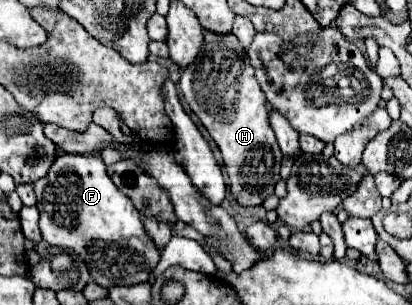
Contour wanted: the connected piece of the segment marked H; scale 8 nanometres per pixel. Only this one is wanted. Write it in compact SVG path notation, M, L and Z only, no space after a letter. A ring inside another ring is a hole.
M205 32L205 44L203 44L201 54L197 56L197 60L191 66L187 66L181 72L181 92L183 92L185 100L189 102L189 108L197 114L197 118L203 122L203 126L207 128L211 138L217 142L217 146L223 154L227 176L229 176L231 194L235 196L237 204L261 206L263 200L273 194L275 184L281 178L279 168L281 168L283 154L281 154L275 134L269 126L269 104L265 100L263 90L259 88L255 70L245 54L245 48L237 42L237 38L233 34L221 36L221 34Z

